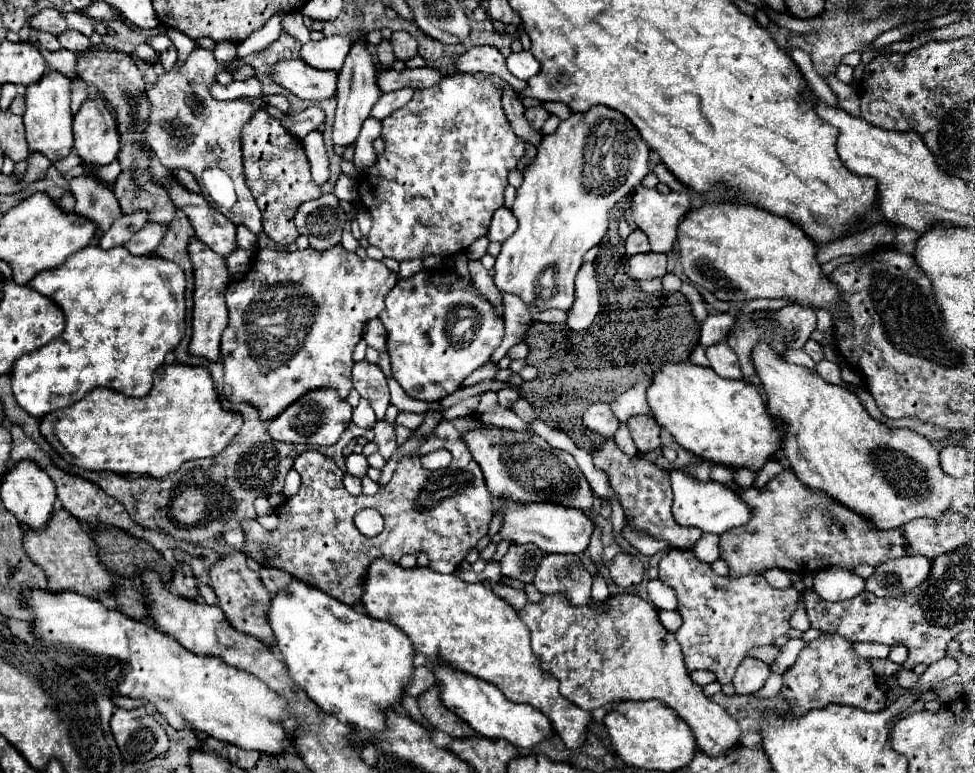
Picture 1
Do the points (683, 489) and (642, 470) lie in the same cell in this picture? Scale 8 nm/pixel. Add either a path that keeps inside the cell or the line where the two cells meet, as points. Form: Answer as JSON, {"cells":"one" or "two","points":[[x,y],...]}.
{"cells":"two","points":[[669,469],[673,491],[671,512],[674,521],[682,527],[697,527],[703,532]]}

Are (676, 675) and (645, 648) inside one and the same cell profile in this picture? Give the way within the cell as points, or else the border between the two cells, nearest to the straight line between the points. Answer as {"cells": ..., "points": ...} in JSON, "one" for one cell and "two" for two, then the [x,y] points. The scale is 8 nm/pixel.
{"cells":"one","points":[[662,662]]}

